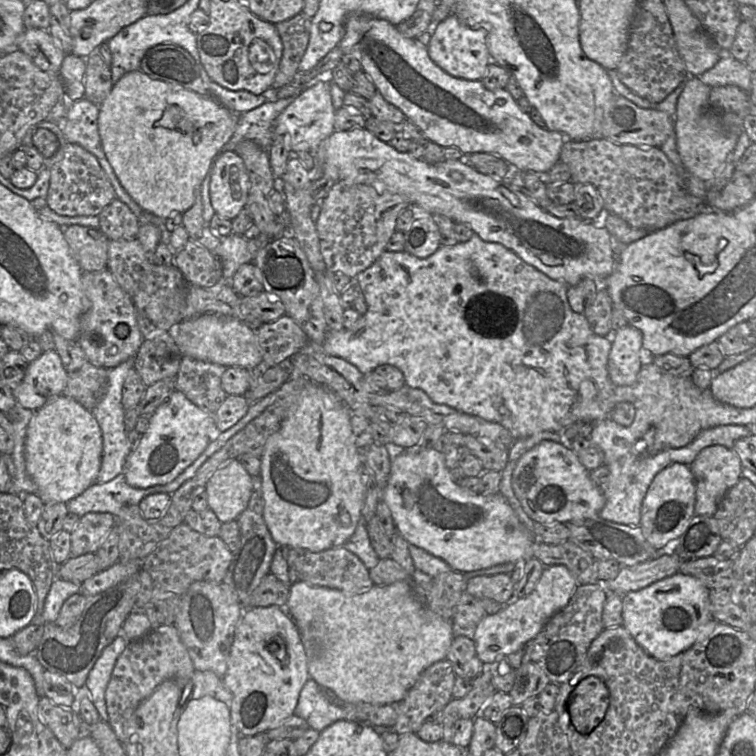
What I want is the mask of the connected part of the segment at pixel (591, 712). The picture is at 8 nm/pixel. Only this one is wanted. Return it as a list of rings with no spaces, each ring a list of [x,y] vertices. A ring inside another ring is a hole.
[[[599,677],[582,679],[570,695],[570,718],[581,734],[591,733],[604,719],[609,706],[609,690]]]

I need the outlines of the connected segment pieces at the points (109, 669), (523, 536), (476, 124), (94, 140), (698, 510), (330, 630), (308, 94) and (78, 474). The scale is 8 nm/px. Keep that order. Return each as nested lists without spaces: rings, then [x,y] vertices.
[[[119,634],[109,645],[107,645],[89,672],[85,683],[90,691],[90,698],[99,713],[100,720],[107,723],[108,712],[105,701],[106,688],[111,679],[115,663],[128,642],[130,641],[128,641],[124,635]]]
[[[435,449],[393,450],[390,474],[382,491],[381,501],[388,506],[397,533],[408,543],[444,560],[453,571],[473,572],[533,558],[533,536],[520,522],[506,498],[501,493],[471,493],[460,487],[450,477],[444,454]]]
[[[351,14],[344,22],[344,34],[338,46],[344,55],[360,60],[362,70],[370,77],[377,91],[419,127],[429,141],[443,148],[457,147],[464,156],[476,152],[490,153],[502,158],[512,169],[538,174],[548,172],[560,161],[561,149],[567,140],[561,132],[536,125],[506,89],[489,90],[481,80],[465,80],[449,75],[431,60],[426,46],[415,38],[403,36],[388,21]]]
[[[84,97],[69,103],[61,124],[63,135],[68,143],[79,144],[97,158],[115,190],[116,197],[139,217],[142,208],[121,185],[103,150],[98,131],[99,111],[99,105]]]
[[[712,445],[690,464],[696,484],[695,515],[713,516],[726,492],[742,476],[742,464],[732,448]]]
[[[297,580],[289,588],[289,596],[285,609],[295,622],[307,655],[308,671],[324,690],[332,692],[337,698],[348,703],[370,703],[387,704],[391,702],[400,702],[404,699],[410,688],[416,683],[422,672],[433,663],[444,660],[447,657],[448,650],[454,638],[453,623],[445,620],[439,614],[432,611],[419,598],[409,581],[396,581],[389,585],[373,585],[369,590],[362,593],[348,593],[337,589],[320,587]]]
[[[320,81],[304,89],[277,117],[274,124],[274,135],[283,136],[289,143],[290,156],[299,151],[308,151],[314,158],[322,141],[334,130],[336,110],[331,97],[331,82]]]
[[[58,395],[50,398],[40,409],[33,413],[28,424],[24,457],[26,472],[37,488],[38,497],[44,505],[67,503],[95,483],[100,470],[103,439],[100,426],[91,411],[85,409],[74,399]]]

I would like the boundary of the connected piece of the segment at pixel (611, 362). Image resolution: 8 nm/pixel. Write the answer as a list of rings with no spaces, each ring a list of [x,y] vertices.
[[[626,325],[618,330],[611,330],[607,335],[611,343],[608,355],[608,374],[611,381],[617,386],[631,386],[638,377],[644,363],[641,361],[642,334],[633,326]]]

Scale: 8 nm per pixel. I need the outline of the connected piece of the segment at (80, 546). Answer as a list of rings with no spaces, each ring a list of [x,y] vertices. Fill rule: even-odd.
[[[90,512],[80,517],[70,533],[70,556],[96,553],[115,524],[110,513]]]

